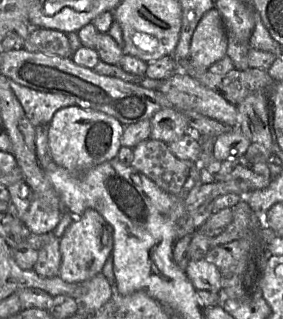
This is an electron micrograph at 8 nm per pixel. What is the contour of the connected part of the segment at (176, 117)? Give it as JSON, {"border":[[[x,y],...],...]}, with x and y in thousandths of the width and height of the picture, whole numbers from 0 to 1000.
{"border":[[[576,339],[534,370],[530,433],[597,451],[668,411],[654,357],[622,339]]]}

